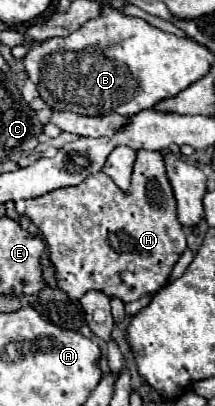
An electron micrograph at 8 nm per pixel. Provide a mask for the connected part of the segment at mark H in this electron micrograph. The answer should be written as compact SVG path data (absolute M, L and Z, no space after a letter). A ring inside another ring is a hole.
M136 152L136 166L128 192L122 192L110 180L110 176L100 171L88 176L78 186L58 188L46 196L30 200L18 200L16 210L18 214L26 214L42 230L44 240L48 240L50 260L56 268L58 288L64 290L72 300L80 300L88 290L100 290L110 298L116 296L128 304L142 298L144 294L158 292L166 284L172 266L186 250L186 236L182 224L176 218L176 200L166 176L162 152Z

